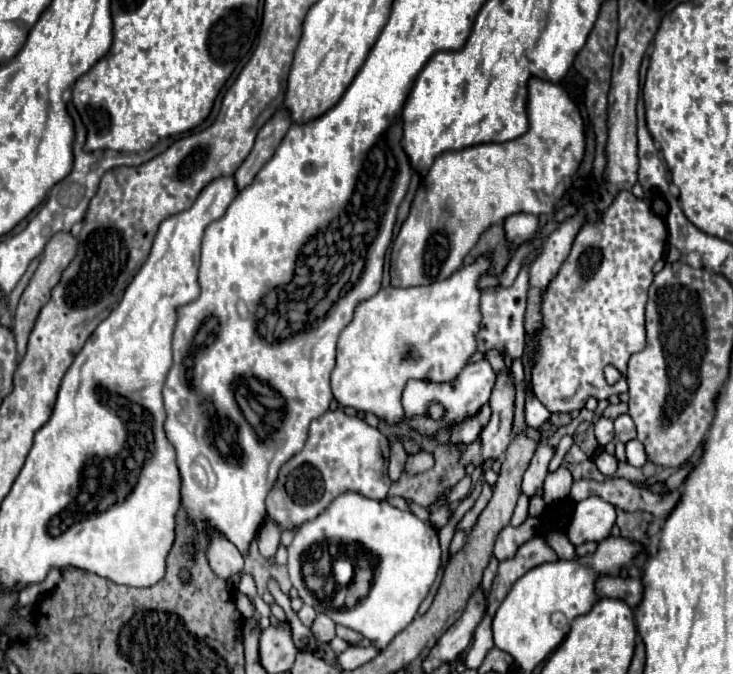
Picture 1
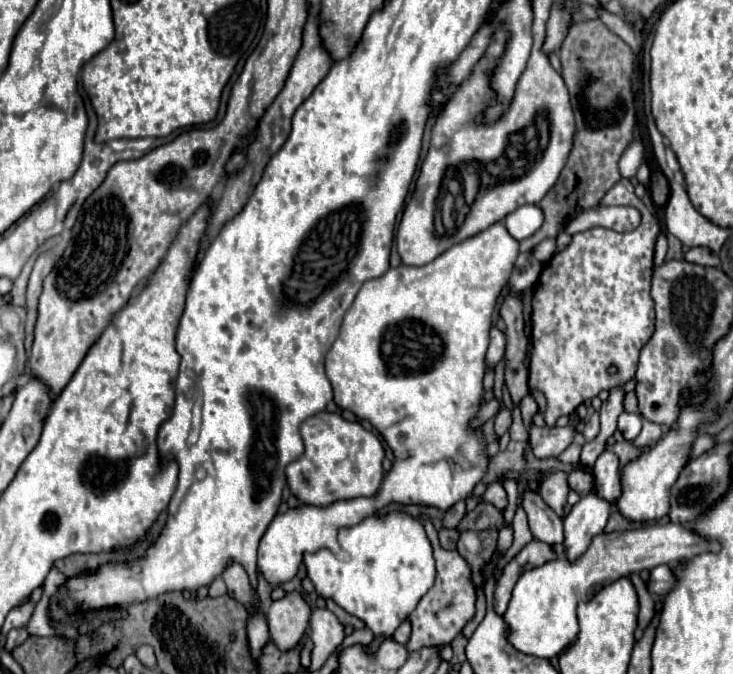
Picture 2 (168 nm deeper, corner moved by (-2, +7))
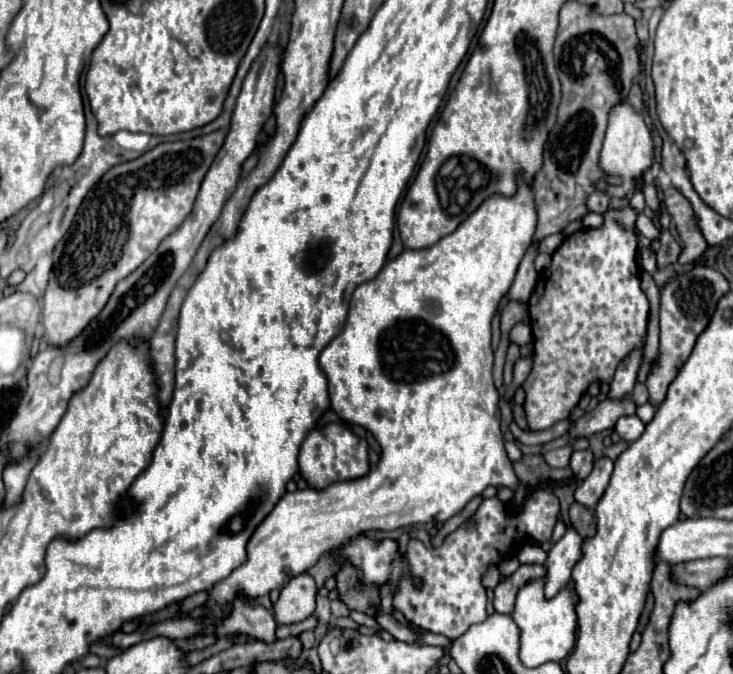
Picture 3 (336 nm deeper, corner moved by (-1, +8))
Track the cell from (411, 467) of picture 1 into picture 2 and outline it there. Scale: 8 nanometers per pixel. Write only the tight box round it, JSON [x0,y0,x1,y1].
[472,399,500,427]

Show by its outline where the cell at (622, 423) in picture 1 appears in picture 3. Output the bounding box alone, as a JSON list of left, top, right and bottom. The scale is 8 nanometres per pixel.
[615,416,645,442]

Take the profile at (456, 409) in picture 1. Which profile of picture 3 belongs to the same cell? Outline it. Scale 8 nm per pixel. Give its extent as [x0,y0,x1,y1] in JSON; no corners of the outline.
[509,324,533,346]

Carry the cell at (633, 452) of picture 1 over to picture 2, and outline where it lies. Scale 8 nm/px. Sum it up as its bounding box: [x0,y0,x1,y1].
[634,419,664,447]

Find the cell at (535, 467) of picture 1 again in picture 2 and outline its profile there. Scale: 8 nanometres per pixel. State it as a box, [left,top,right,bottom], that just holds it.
[530,425,576,459]

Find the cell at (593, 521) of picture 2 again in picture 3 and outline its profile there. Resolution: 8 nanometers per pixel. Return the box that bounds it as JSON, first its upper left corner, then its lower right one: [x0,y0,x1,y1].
[545,526,585,598]

